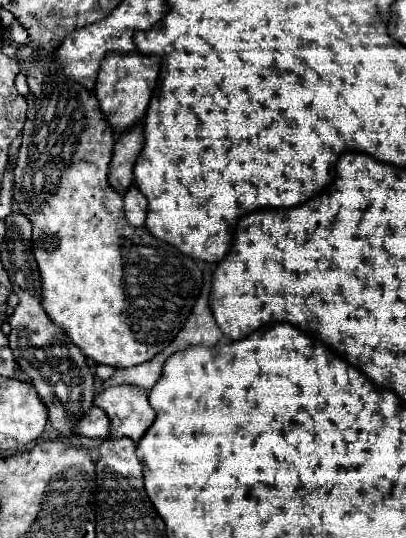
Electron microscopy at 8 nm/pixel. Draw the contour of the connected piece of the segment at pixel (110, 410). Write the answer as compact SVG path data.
M133 385L109 387L99 393L93 403L109 417L109 439L129 437L137 443L155 421L155 411L147 401L147 391Z

